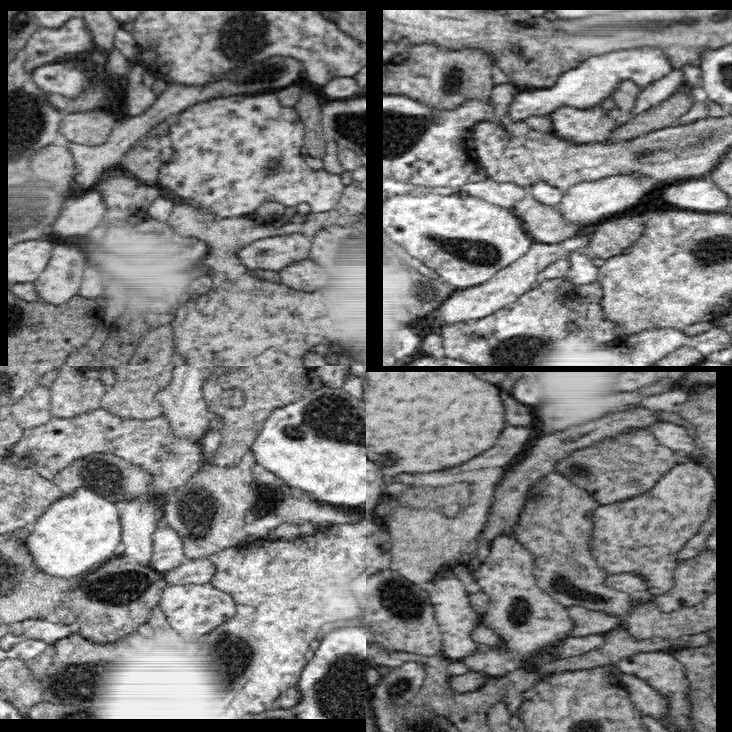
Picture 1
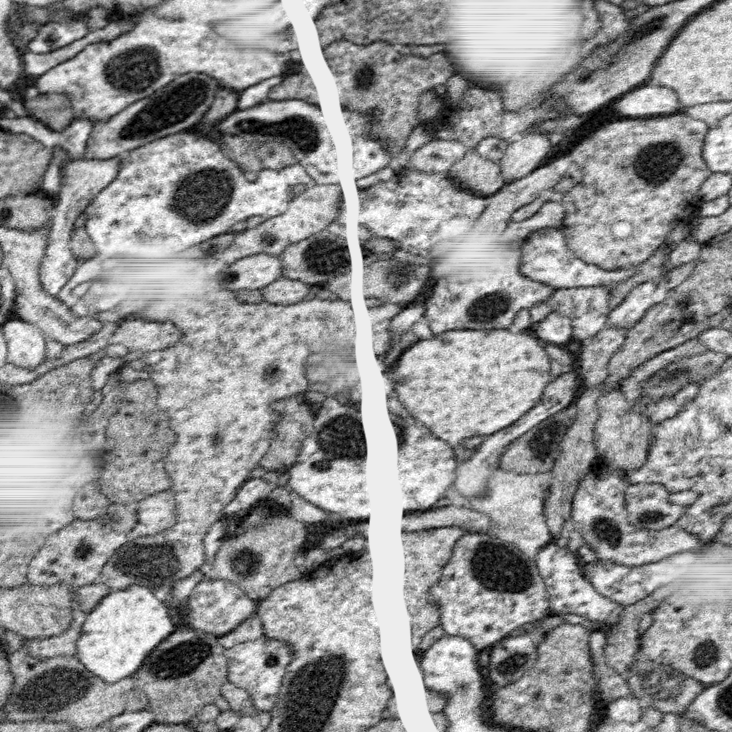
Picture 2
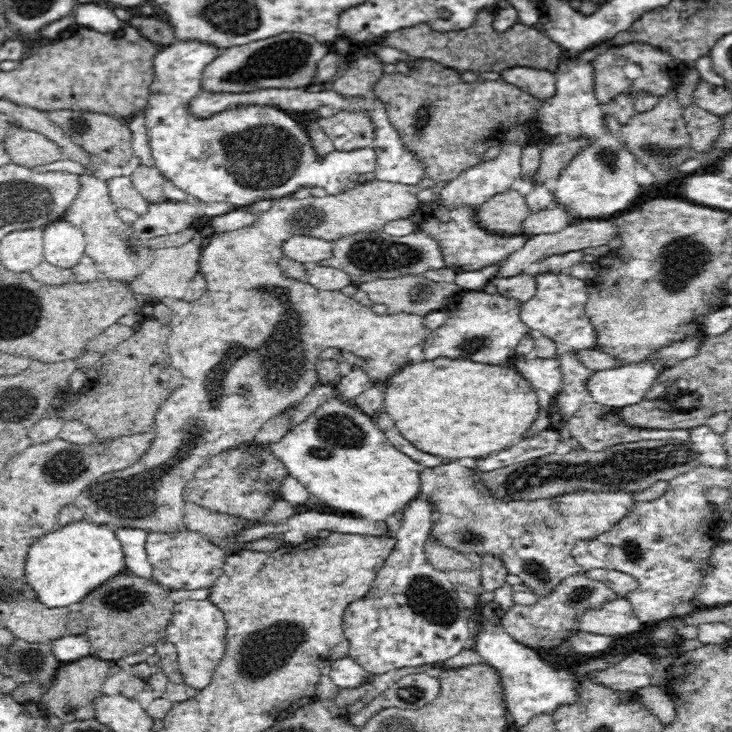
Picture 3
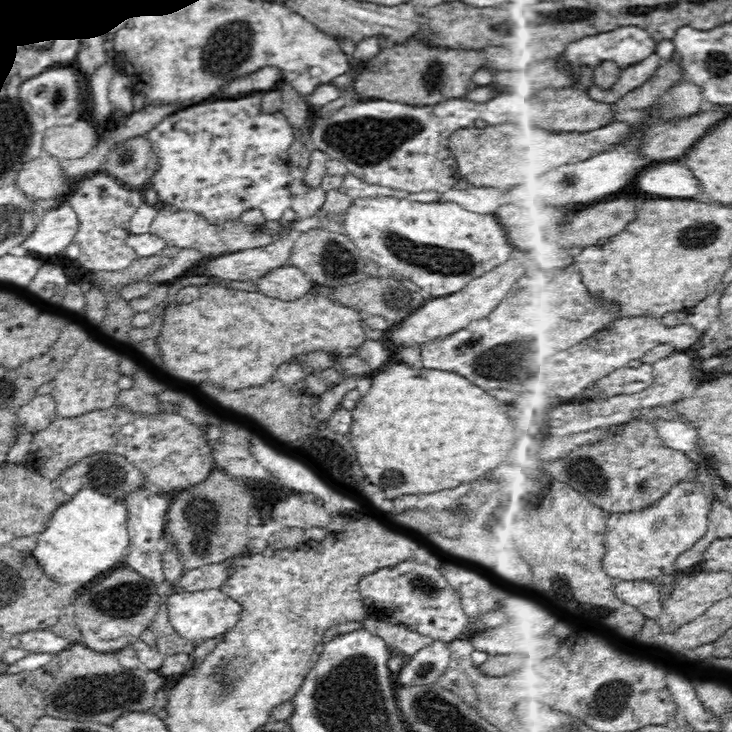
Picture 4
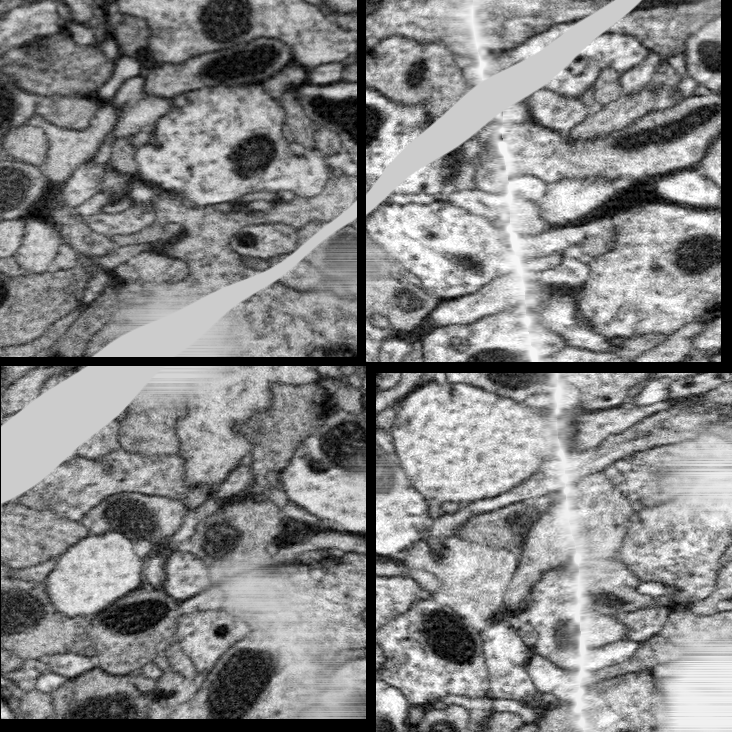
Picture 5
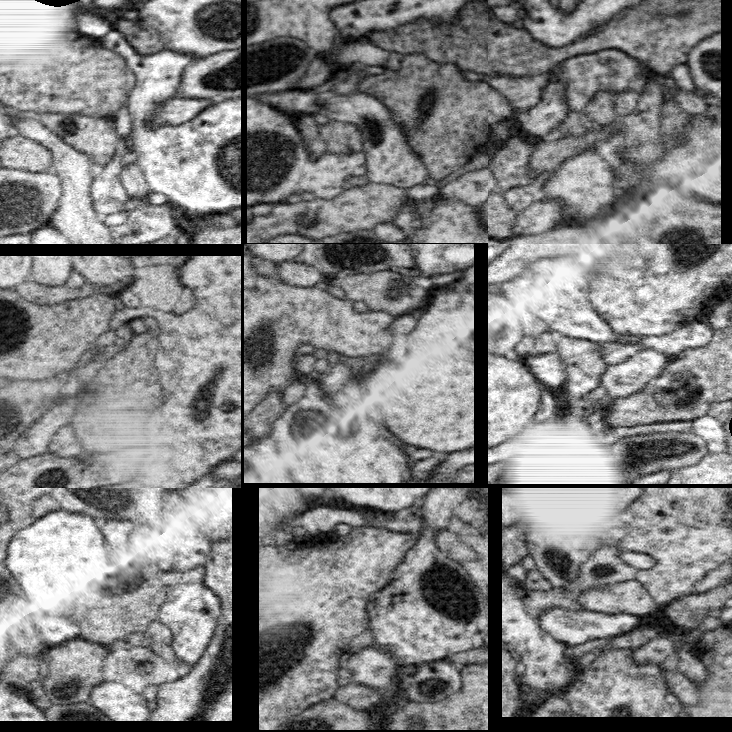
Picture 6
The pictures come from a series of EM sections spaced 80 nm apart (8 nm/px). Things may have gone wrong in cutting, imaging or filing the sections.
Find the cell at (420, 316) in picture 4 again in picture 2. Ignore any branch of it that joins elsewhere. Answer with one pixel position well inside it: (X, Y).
(502, 206)

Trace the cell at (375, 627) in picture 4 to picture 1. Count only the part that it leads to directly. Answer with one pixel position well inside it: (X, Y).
(468, 710)

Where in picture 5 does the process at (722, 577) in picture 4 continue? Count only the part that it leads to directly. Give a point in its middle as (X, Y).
(730, 595)

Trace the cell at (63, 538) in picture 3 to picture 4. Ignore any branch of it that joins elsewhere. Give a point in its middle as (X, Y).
(87, 536)

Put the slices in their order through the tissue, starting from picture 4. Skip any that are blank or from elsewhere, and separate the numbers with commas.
4, 1, 5, 2, 6, 3

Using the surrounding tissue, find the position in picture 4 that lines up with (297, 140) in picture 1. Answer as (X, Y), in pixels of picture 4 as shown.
(285, 147)

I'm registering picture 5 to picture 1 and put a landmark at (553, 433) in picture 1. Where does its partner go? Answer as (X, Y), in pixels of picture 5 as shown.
(590, 440)

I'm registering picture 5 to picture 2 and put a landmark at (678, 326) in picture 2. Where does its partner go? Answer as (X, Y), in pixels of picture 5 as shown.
(687, 426)

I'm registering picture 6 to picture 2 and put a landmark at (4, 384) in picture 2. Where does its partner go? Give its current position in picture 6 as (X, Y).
(17, 301)

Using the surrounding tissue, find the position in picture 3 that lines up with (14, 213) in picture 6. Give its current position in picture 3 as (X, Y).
(24, 209)

